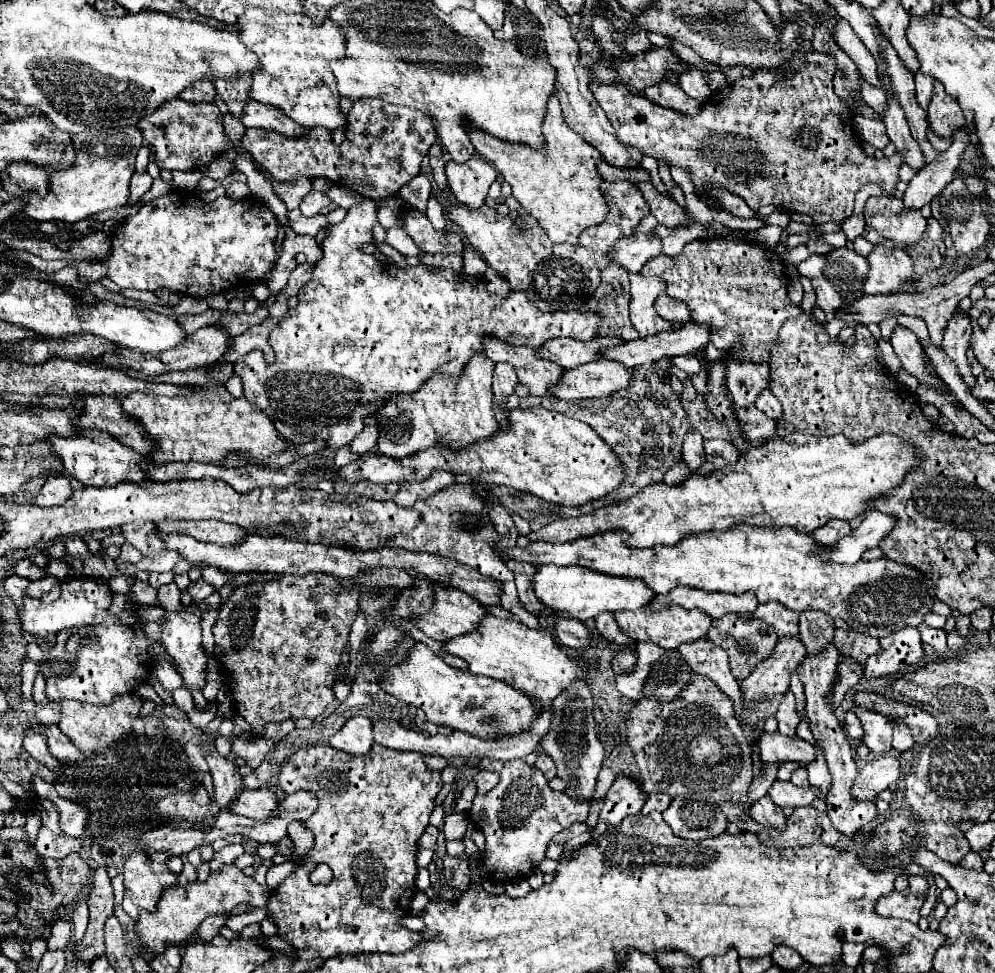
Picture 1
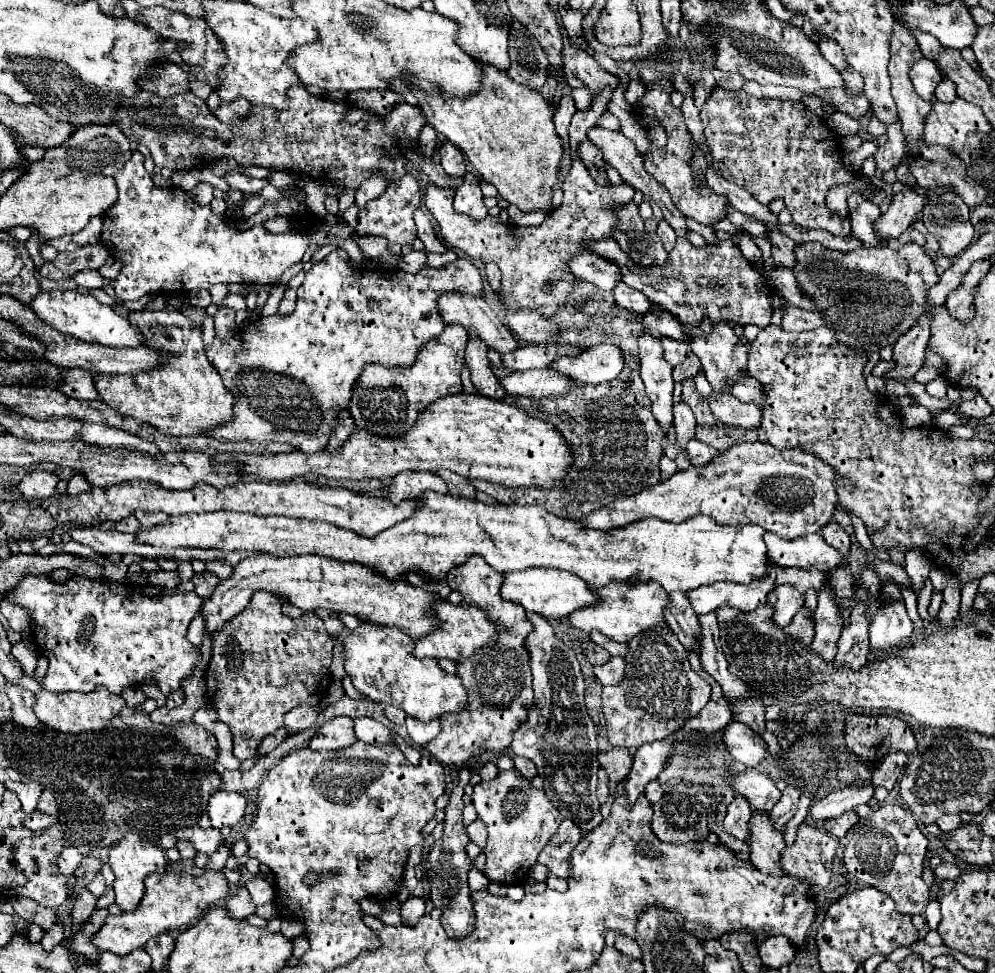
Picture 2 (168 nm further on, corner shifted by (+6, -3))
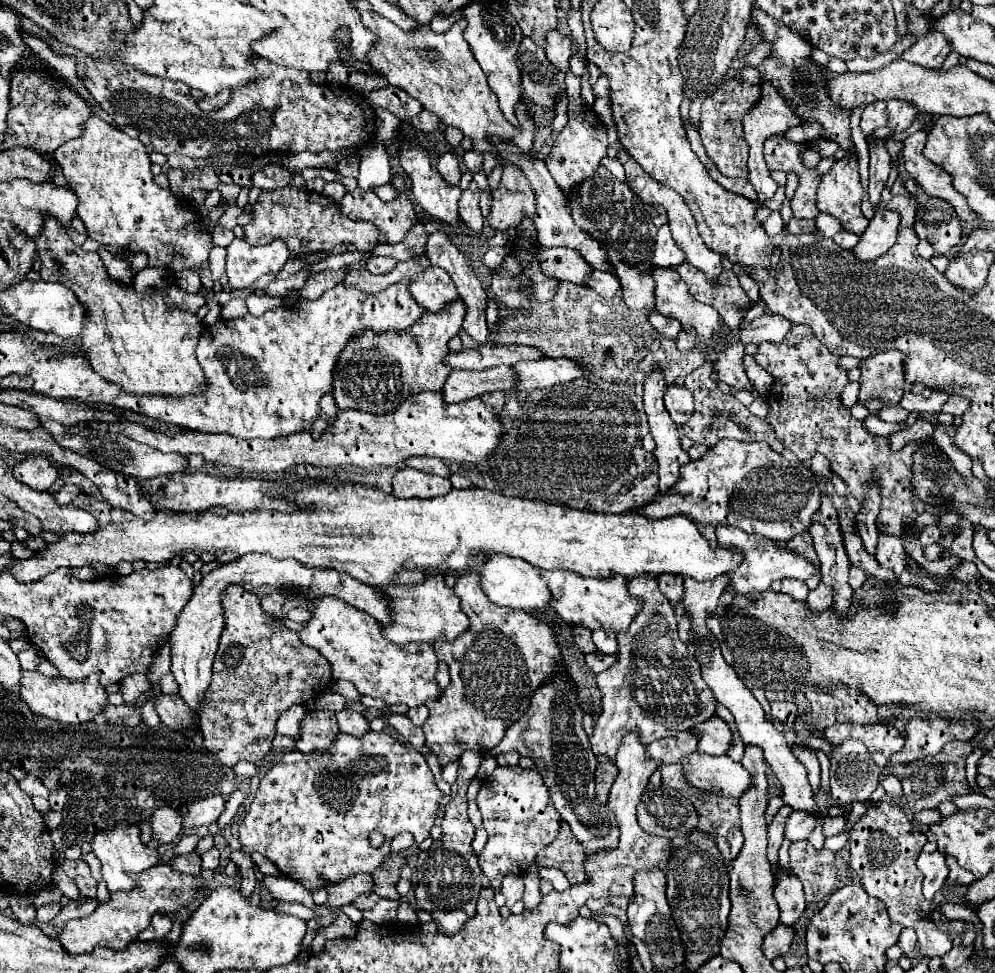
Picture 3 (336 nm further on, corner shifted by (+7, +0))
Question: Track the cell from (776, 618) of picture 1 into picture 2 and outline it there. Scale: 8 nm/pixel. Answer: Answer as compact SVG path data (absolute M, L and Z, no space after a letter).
M776 586L768 594L768 604L774 610L772 622L776 622L780 628L786 628L792 622L792 616L804 606L804 596L796 594L792 586Z

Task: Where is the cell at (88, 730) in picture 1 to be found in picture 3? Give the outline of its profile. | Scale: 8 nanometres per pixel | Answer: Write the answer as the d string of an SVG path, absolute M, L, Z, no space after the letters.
M21 671L21 699L29 705L35 715L61 721L65 725L87 723L103 711L107 705L107 693L99 683L97 675L87 675L81 681L69 681L65 677L45 677L39 671Z

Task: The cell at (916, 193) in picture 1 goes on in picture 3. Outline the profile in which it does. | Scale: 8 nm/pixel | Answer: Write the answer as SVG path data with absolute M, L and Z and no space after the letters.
M877 211L859 243L851 249L859 261L873 261L887 253L897 239L899 217L891 211Z

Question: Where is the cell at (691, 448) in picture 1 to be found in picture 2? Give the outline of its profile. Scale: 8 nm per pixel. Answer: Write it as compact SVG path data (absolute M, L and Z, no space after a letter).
M684 402L674 404L674 428L676 428L676 444L680 448L686 448L688 442L694 438L694 414Z

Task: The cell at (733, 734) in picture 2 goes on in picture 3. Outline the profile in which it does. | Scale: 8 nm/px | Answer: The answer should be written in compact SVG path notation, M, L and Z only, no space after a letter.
M719 717L691 727L691 733L697 735L697 751L701 753L725 755L731 747L731 731Z

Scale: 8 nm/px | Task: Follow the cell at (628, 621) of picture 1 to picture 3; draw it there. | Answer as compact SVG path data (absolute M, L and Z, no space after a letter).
M543 571L543 577L549 581L551 591L551 607L561 619L573 619L575 625L585 625L591 631L609 629L609 631L625 631L639 611L639 601L627 595L627 579L615 575L611 579L595 579L581 577L571 571Z

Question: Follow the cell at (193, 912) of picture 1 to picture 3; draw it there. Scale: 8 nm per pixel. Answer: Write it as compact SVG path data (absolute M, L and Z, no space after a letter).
M155 865L151 869L145 869L137 875L131 875L135 881L135 889L125 891L125 893L111 893L109 901L99 903L97 909L83 917L83 919L73 919L67 921L61 927L59 933L59 943L61 947L71 953L91 953L95 947L107 947L107 949L125 949L131 941L137 939L137 935L147 927L151 917L155 913L173 913L179 907L189 905L199 889L199 877L185 875L175 871L171 865Z

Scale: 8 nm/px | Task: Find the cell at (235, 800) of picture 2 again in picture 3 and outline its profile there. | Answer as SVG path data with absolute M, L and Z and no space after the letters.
M219 795L203 801L195 801L189 805L187 813L183 815L183 827L191 829L201 825L211 825L215 819L219 819L219 815L223 813L223 807L225 807L225 799Z

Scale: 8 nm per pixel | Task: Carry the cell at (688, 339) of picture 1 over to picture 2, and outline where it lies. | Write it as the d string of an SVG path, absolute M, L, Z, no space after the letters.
M598 344L598 346L590 346L588 350L584 350L578 356L562 356L556 360L556 372L564 372L570 378L580 378L586 384L600 384L600 382L608 382L612 378L616 378L622 368L624 368L624 354L618 346L612 344Z

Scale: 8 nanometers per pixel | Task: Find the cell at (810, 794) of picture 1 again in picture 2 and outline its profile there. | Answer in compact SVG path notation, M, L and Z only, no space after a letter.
M748 768L744 774L734 774L730 780L730 786L748 798L752 810L764 810L770 812L774 804L780 800L780 790L776 784L762 772Z

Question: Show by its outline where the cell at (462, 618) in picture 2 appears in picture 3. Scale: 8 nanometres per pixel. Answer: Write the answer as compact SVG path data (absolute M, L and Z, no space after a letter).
M431 573L425 575L423 583L413 585L399 585L387 583L379 585L379 593L387 599L387 607L391 611L391 623L381 625L383 637L393 641L395 645L403 645L409 641L419 643L435 643L435 639L455 639L467 629L467 615L459 607L459 597L451 587L445 585L443 575Z

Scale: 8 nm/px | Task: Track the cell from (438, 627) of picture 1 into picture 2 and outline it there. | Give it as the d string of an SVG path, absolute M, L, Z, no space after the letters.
M252 556L244 558L236 568L234 574L220 582L212 596L202 604L206 616L206 630L214 632L224 626L226 620L240 614L250 596L256 590L266 590L276 596L288 598L294 606L302 610L318 610L328 608L336 612L354 614L360 620L370 620L386 626L394 626L420 642L426 634L440 628L440 620L434 616L434 606L442 602L434 592L424 588L416 588L406 578L386 578L384 574L360 566L360 564L346 564L324 556L288 556L288 558L274 558L274 556Z

